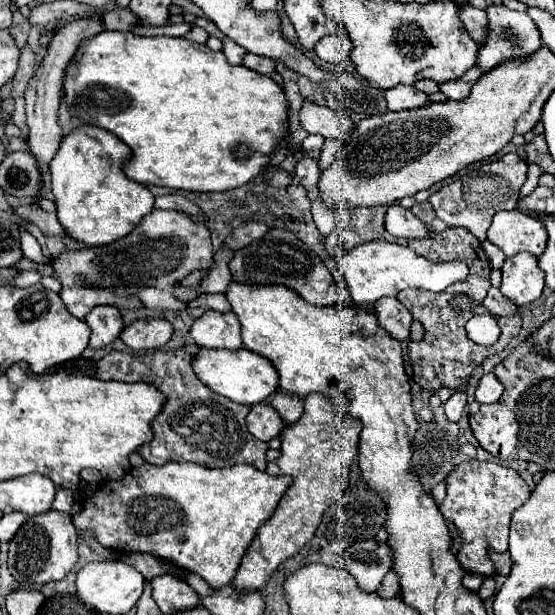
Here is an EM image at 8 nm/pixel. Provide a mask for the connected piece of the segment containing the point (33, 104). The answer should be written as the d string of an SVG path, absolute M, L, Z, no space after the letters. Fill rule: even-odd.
M76 20L72 24L66 24L64 28L58 28L54 34L54 40L50 44L48 54L44 56L40 68L36 70L36 74L32 76L32 80L28 82L28 88L24 92L26 98L26 116L28 116L28 146L32 156L36 158L36 166L40 172L44 172L44 168L50 166L50 162L54 160L54 154L58 152L58 146L64 138L62 134L62 126L58 124L58 108L60 108L60 96L62 96L62 80L66 76L66 70L70 66L70 62L74 60L74 54L80 46L82 40L96 36L98 32L102 32L104 26L100 20Z

